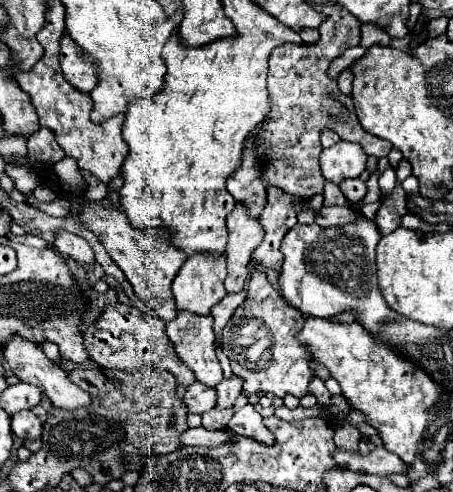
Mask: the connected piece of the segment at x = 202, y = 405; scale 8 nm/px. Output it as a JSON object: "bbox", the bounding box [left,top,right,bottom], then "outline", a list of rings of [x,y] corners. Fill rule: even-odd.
{"bbox":[183,382,215,414],"outline":[[[195,382],[187,388],[187,394],[183,398],[189,412],[203,414],[211,408],[215,408],[215,390],[211,386],[203,386],[201,382]]]}

